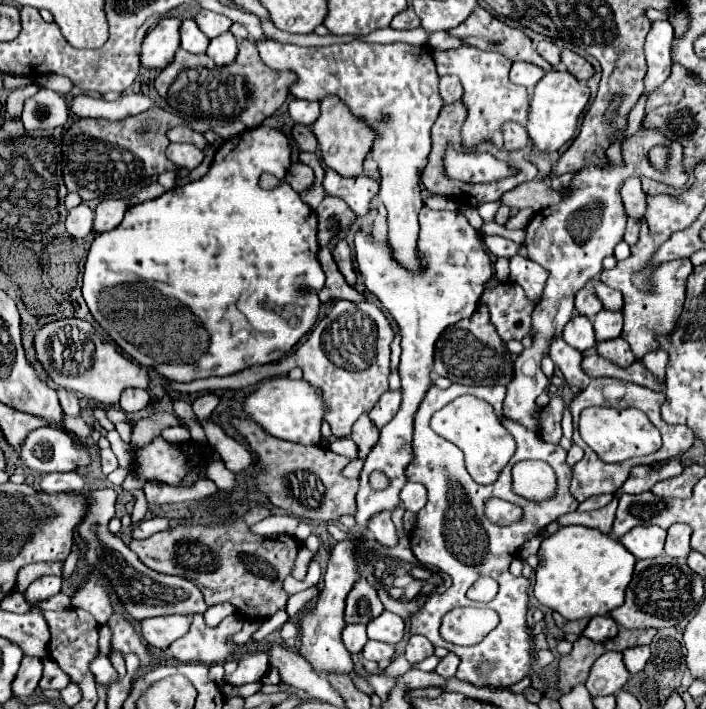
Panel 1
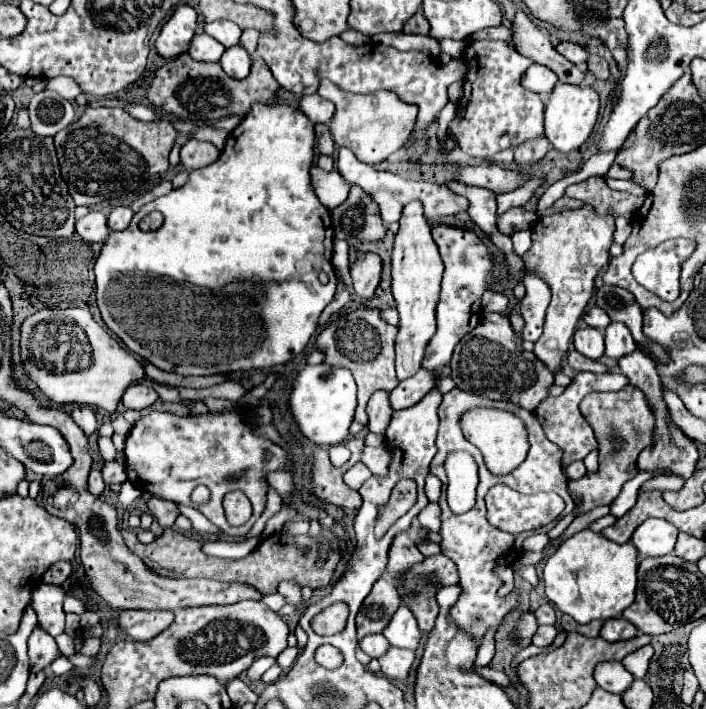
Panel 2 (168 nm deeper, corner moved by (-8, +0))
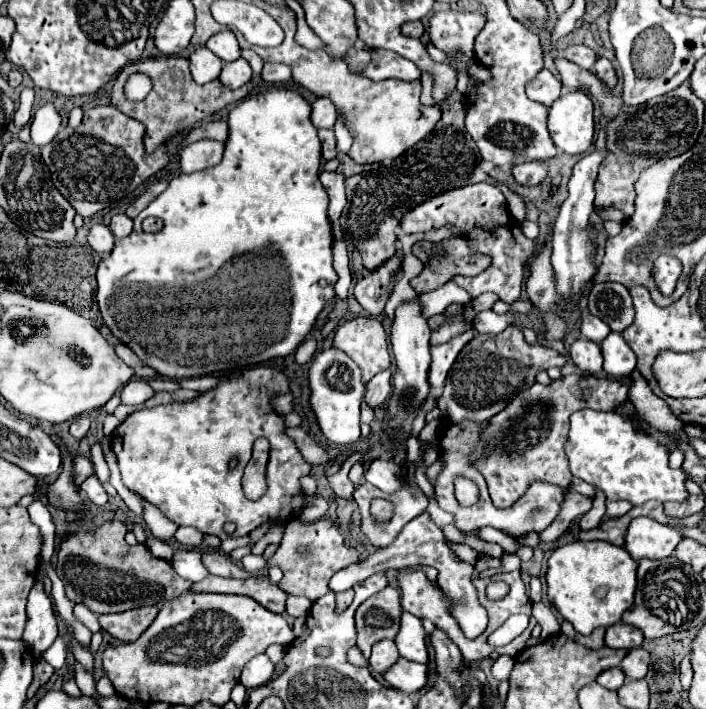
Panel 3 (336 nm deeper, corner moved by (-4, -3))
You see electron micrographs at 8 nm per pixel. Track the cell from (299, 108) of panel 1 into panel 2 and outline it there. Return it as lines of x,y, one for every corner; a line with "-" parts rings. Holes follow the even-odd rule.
310,94
310,96
304,96
302,102
300,102
300,110
314,122
324,122
328,124
334,116
334,104
330,100
324,100
322,96
318,94

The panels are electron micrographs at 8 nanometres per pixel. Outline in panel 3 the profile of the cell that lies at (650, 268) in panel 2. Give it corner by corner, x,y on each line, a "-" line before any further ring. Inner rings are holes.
660,255
652,265
652,277
662,295
672,295
676,281
680,277
680,261
674,255

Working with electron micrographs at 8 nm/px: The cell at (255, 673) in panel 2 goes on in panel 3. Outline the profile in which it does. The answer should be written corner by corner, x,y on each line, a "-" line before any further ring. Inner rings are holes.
266,653
250,659
240,675
240,683
246,687
246,689
254,689
254,687
260,687
264,683
270,681
274,673
274,663
268,659

